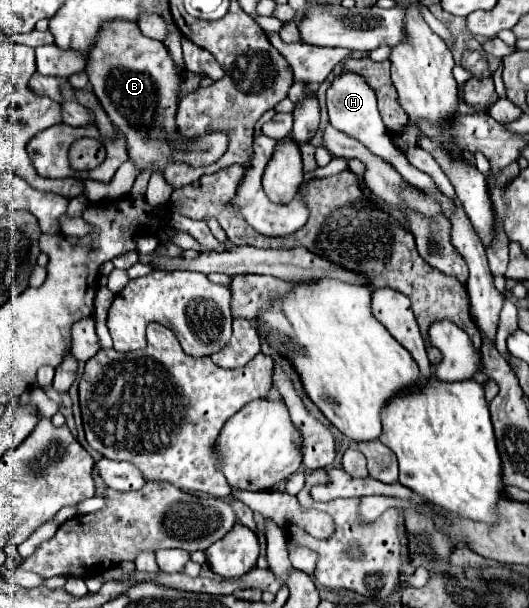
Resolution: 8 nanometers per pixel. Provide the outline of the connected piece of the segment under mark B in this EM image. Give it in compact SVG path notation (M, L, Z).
M118 19L118 21L106 21L100 27L96 35L96 43L92 45L90 51L92 53L88 53L86 73L90 77L92 91L98 97L104 111L108 113L112 125L122 129L122 133L126 135L128 155L130 159L134 159L136 165L142 165L142 169L146 169L148 165L154 165L152 169L158 171L166 167L168 159L176 159L176 161L186 161L194 167L204 167L208 163L214 163L226 151L226 143L228 143L226 133L216 133L216 135L190 139L190 141L184 141L178 135L176 131L176 105L178 103L176 101L180 97L180 75L176 73L174 61L170 59L162 41L142 35L136 23Z

